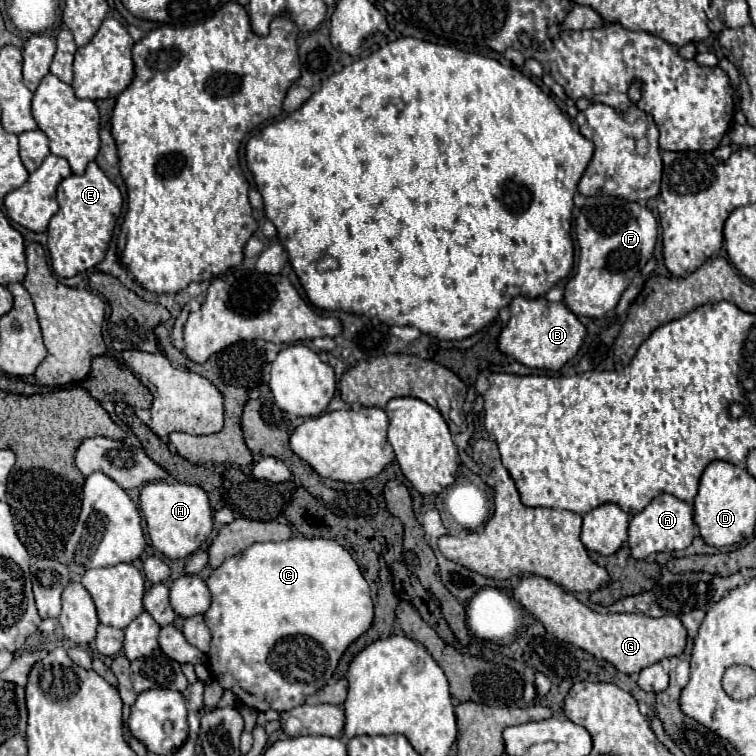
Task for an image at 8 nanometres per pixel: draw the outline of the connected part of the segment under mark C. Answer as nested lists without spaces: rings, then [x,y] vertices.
[[[292,537],[288,541],[278,541],[278,543],[254,543],[244,553],[226,559],[218,569],[214,569],[212,575],[208,577],[206,585],[212,593],[212,605],[208,609],[208,629],[212,631],[212,645],[210,645],[210,653],[208,653],[210,669],[224,689],[232,689],[232,693],[238,699],[242,699],[244,705],[254,707],[256,711],[276,709],[282,713],[282,711],[290,711],[290,709],[302,705],[308,695],[316,693],[318,689],[322,689],[326,685],[326,681],[332,677],[342,653],[348,649],[348,645],[352,641],[356,641],[364,631],[368,631],[368,627],[372,625],[372,619],[374,619],[374,603],[370,597],[370,587],[368,587],[358,563],[352,559],[352,555],[340,543],[336,543],[332,539]]]

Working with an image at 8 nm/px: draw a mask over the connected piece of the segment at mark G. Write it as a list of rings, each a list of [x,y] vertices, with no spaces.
[[[530,575],[514,589],[514,597],[546,627],[550,635],[564,643],[572,643],[598,659],[612,663],[622,673],[640,673],[644,667],[658,663],[662,657],[682,655],[686,645],[686,627],[678,617],[648,617],[640,613],[608,613],[600,615],[580,603],[558,583]]]

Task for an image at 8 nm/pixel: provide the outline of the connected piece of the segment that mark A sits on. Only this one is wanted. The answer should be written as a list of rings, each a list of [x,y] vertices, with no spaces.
[[[660,495],[642,513],[632,517],[628,527],[628,545],[634,559],[646,559],[652,553],[682,551],[690,547],[694,539],[694,531],[696,531],[696,523],[694,523],[692,505],[676,499],[674,495]]]

